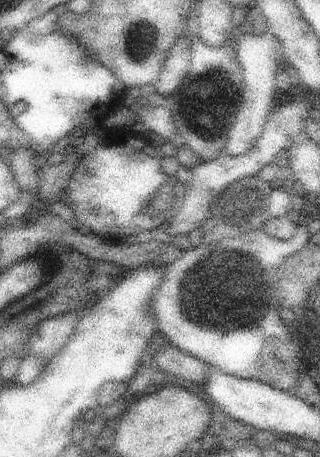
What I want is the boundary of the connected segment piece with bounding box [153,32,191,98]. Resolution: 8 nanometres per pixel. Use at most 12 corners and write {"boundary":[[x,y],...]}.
{"boundary":[[185,32],[167,52],[153,84],[175,96],[191,68],[191,36]]}

